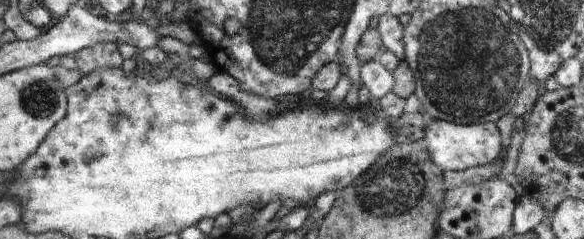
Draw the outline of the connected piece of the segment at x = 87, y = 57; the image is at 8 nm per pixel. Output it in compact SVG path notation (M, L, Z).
M95 43L93 47L87 47L75 53L76 68L81 77L89 76L99 69L106 67L122 67L125 60L115 43Z

